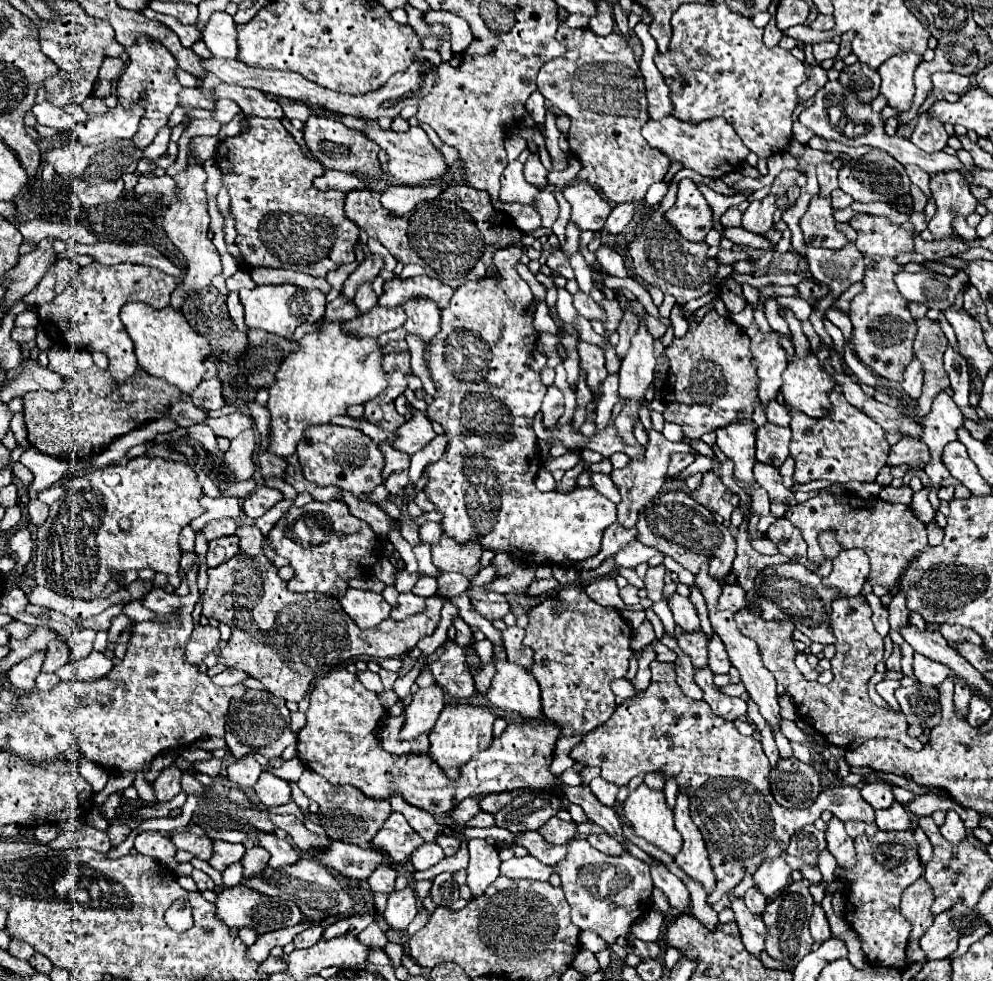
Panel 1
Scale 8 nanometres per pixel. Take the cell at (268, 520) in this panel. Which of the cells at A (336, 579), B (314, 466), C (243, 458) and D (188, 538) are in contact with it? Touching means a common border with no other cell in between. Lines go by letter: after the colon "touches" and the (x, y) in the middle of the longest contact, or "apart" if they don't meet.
A: touches (278, 520)
B: apart
C: apart
D: apart

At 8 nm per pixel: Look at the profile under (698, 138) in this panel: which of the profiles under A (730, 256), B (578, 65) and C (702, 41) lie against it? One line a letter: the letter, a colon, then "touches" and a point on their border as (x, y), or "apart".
A: apart
B: touches (650, 144)
C: touches (714, 117)

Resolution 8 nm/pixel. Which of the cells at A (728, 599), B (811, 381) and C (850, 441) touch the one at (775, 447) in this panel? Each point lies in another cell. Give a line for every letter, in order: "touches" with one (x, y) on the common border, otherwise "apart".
A: apart
B: apart
C: touches (790, 441)

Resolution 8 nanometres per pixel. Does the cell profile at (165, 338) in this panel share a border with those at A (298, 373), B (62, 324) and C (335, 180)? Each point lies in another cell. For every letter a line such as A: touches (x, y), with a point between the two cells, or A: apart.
A: apart
B: touches (126, 329)
C: apart

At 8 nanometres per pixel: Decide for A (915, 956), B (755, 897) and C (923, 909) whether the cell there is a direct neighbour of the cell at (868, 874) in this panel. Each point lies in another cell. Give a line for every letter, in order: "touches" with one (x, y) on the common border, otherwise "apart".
A: touches (905, 953)
B: apart
C: touches (900, 911)

